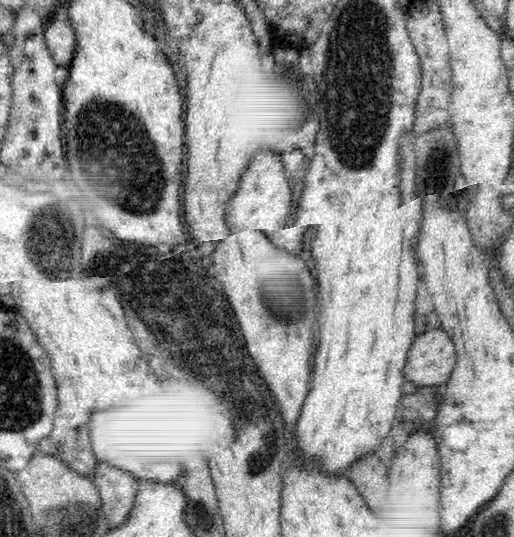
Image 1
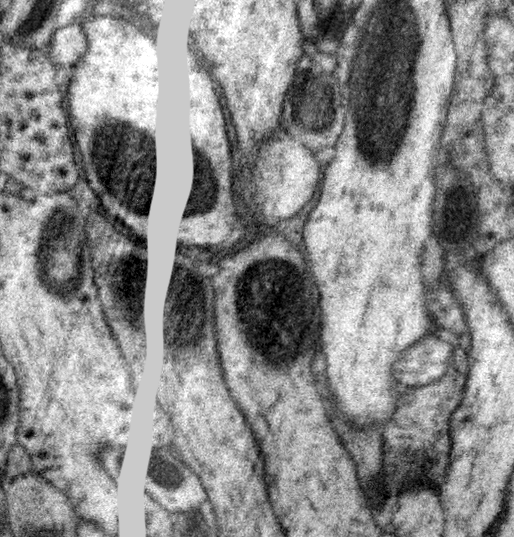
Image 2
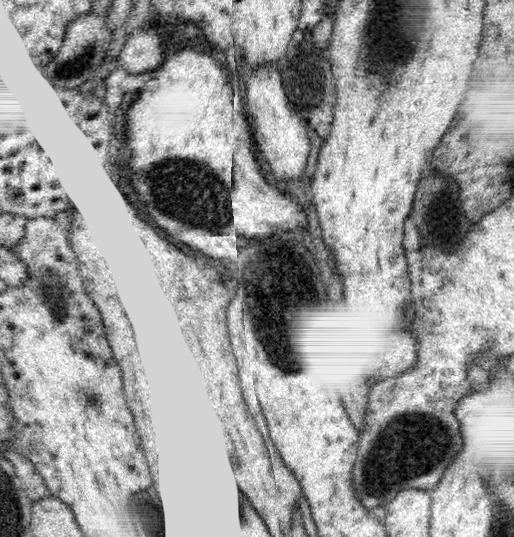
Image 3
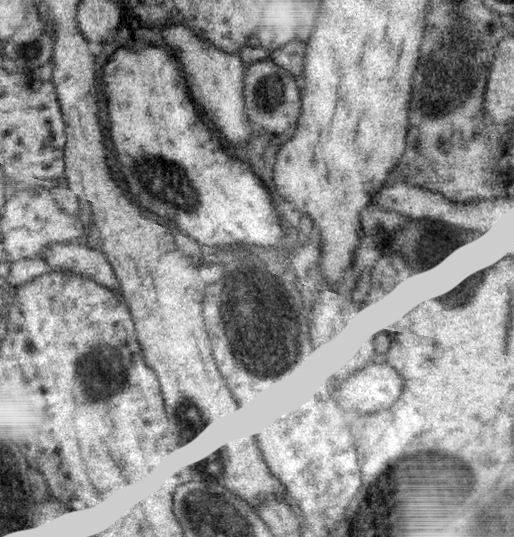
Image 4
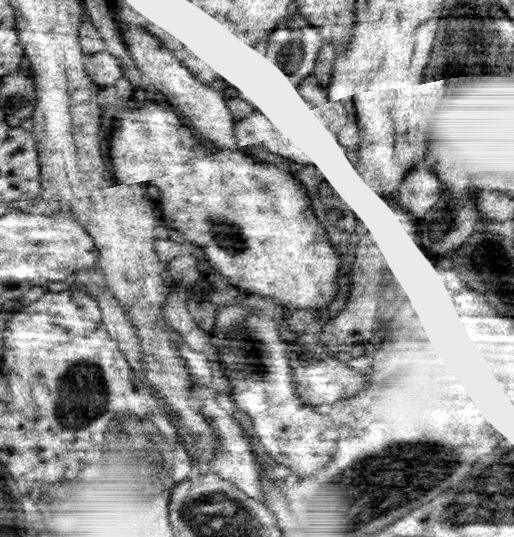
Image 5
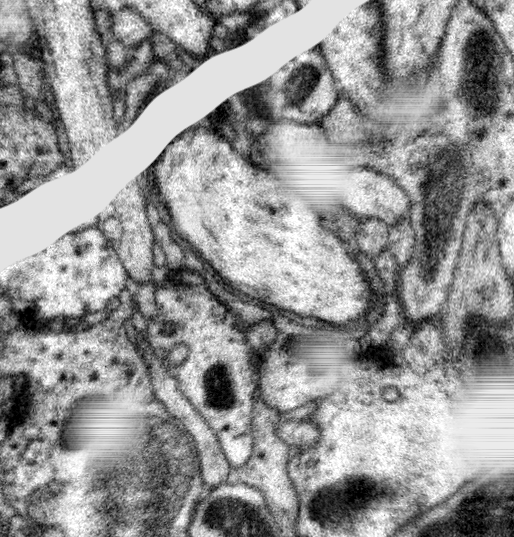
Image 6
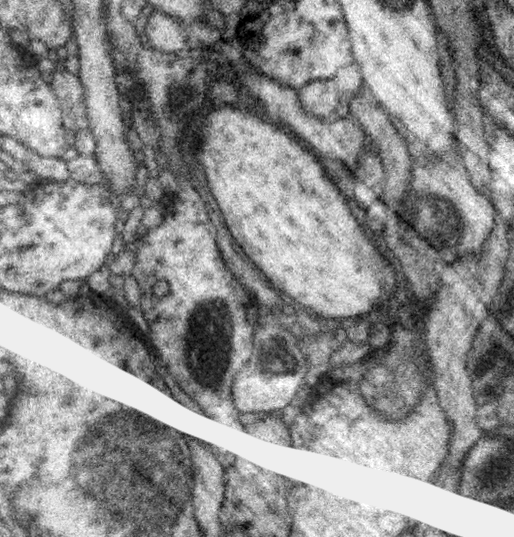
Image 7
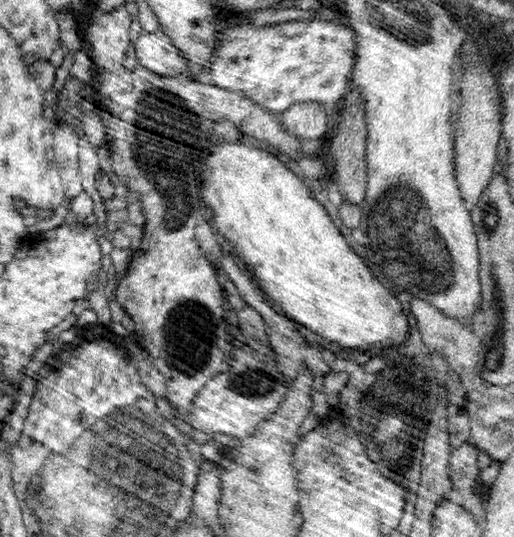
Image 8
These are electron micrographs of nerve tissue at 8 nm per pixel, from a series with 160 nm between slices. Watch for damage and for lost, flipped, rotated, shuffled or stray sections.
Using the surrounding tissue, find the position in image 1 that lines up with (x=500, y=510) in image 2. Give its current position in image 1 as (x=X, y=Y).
(x=497, y=499)

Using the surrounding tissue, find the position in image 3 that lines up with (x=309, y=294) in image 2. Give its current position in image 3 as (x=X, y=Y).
(x=320, y=281)

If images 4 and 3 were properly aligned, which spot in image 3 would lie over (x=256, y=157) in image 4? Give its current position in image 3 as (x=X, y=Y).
(x=299, y=157)

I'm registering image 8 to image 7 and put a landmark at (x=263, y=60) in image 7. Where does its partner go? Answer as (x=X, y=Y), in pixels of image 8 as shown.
(x=244, y=84)

